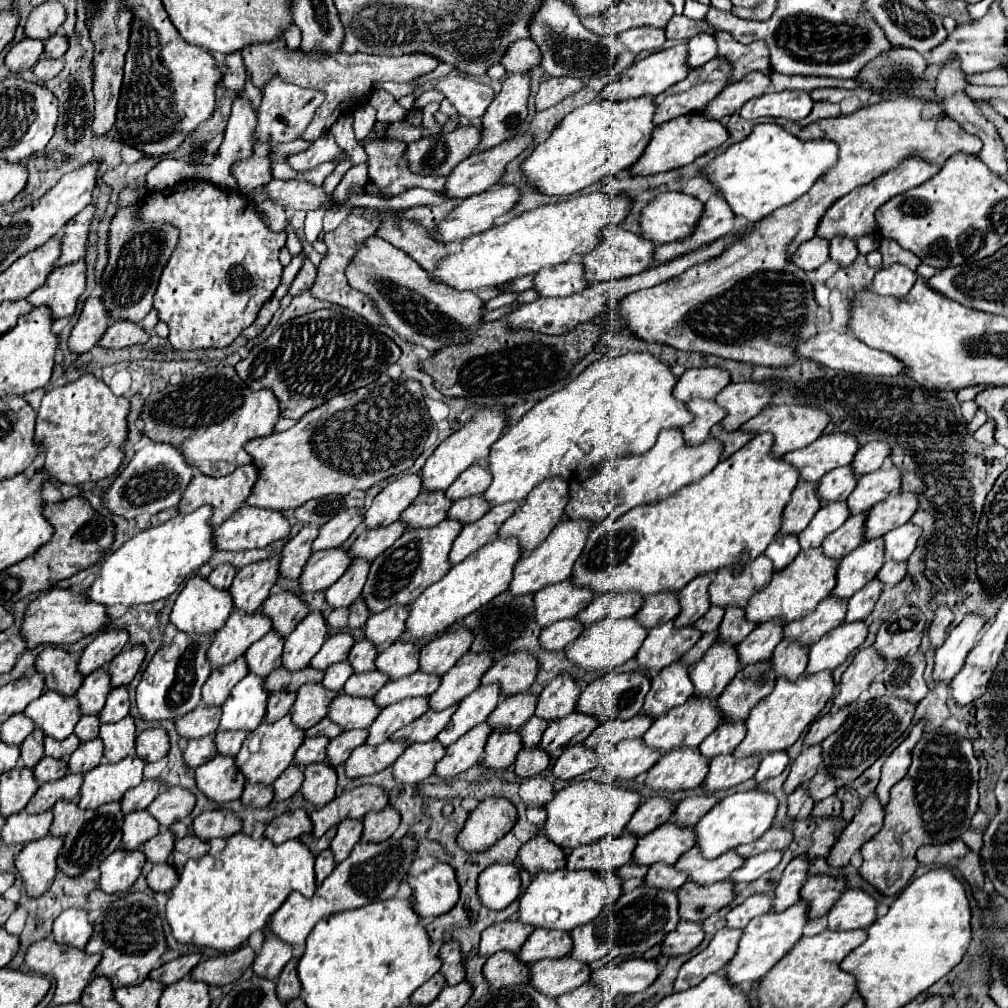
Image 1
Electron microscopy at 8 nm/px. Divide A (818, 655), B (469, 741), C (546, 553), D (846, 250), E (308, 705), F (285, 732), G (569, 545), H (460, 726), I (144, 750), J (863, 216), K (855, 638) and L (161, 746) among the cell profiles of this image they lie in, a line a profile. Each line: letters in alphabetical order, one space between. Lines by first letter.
A K
B
C G
D
E
F
H
I L
J

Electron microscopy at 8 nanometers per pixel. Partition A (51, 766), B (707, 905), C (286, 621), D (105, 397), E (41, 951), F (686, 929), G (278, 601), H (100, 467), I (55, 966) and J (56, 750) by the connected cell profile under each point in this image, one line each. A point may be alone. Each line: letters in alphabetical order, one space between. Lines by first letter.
A
B
C G
D H
E I
F
J

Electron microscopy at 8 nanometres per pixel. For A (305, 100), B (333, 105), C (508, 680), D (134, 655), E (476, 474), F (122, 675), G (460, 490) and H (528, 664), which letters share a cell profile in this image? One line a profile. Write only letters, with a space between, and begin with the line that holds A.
A
B
C H
D F
E G

